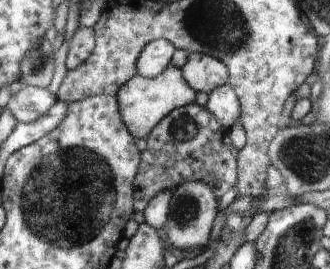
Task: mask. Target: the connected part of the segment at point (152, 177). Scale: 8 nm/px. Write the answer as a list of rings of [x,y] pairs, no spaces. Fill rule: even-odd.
[[[196,103],[176,108],[147,135],[147,147],[140,152],[140,163],[137,175],[133,181],[133,200],[134,211],[143,212],[149,201],[163,191],[173,191],[185,181],[201,181],[212,188],[215,198],[220,198],[227,192],[235,188],[237,183],[237,153],[229,137],[229,129],[221,126],[215,117],[204,107]]]

